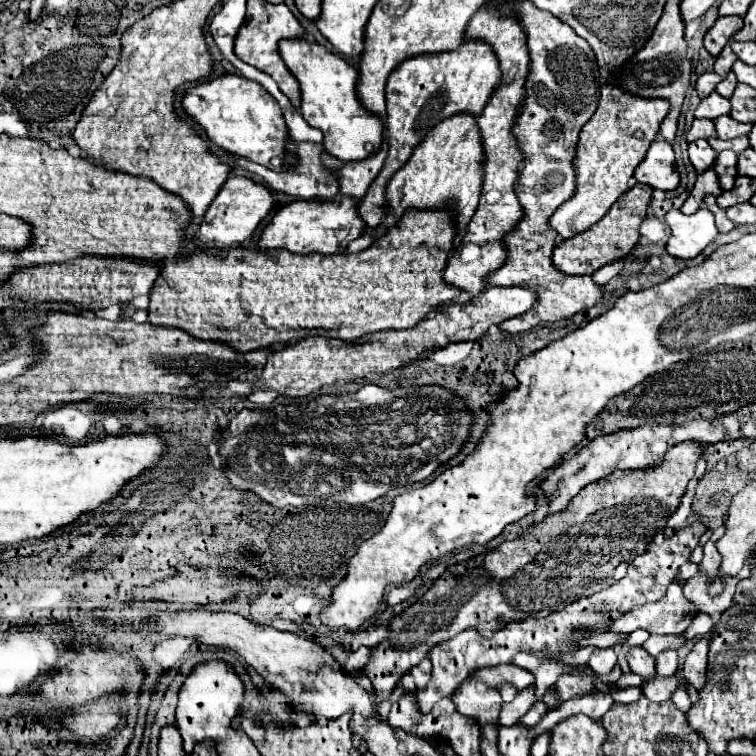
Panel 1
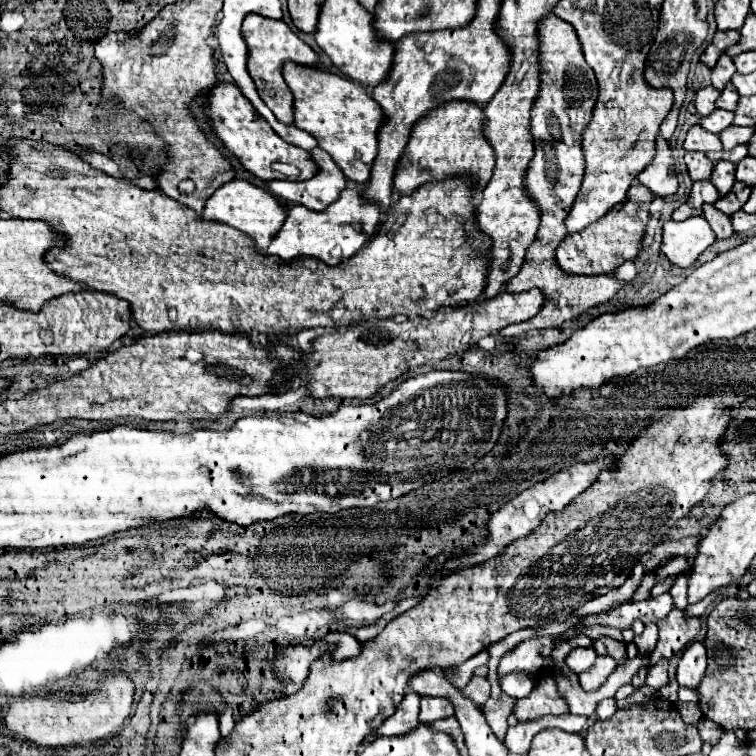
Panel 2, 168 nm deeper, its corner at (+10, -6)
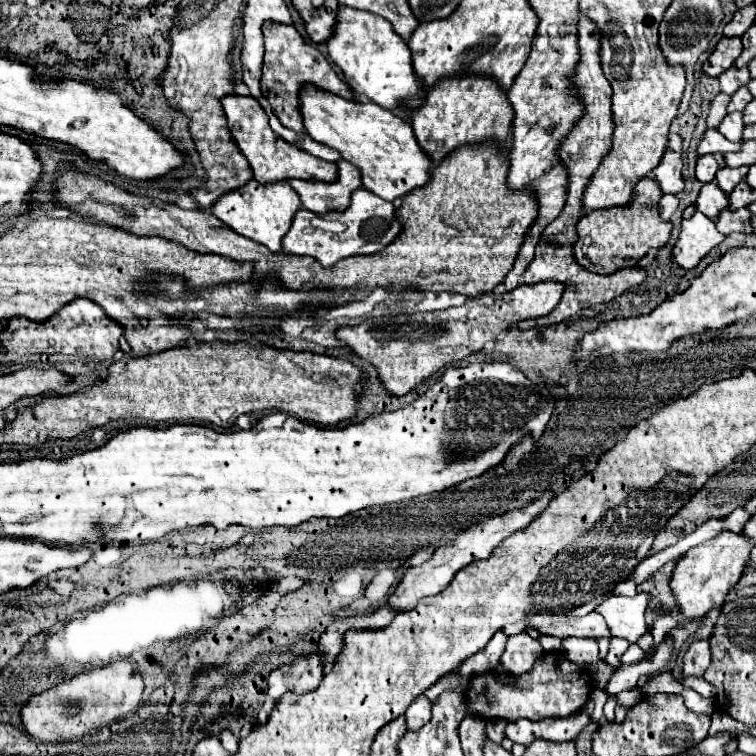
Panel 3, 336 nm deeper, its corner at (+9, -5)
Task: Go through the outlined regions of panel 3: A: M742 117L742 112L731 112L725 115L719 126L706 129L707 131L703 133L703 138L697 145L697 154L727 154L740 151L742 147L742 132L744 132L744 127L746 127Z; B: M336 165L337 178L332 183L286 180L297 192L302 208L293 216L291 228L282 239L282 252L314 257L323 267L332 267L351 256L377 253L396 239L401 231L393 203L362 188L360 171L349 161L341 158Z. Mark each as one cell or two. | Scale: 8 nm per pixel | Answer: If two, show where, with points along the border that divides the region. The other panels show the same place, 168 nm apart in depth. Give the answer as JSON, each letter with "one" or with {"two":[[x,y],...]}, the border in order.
{"A":{"two":[[716,127],[727,139],[741,144]]},"B":{"two":[[361,188],[357,188],[350,195],[348,205],[341,211],[318,213],[302,208]]}}

